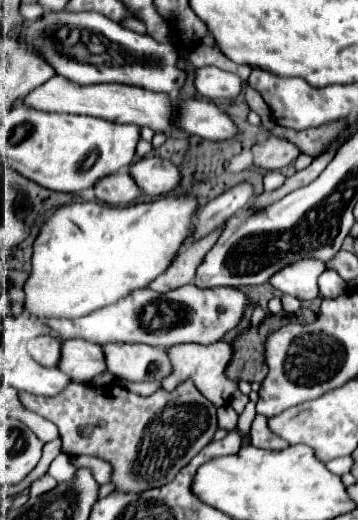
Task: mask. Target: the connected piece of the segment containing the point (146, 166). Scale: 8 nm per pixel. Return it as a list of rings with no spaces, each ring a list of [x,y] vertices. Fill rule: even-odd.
[[[151,156],[129,166],[133,180],[151,198],[163,198],[173,194],[181,184],[181,170],[169,160]]]

